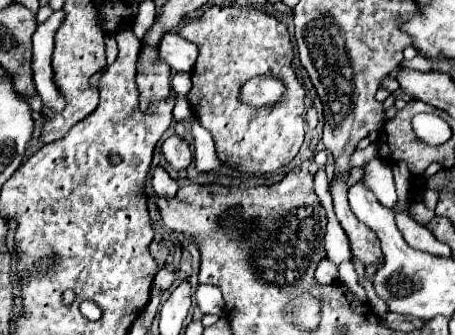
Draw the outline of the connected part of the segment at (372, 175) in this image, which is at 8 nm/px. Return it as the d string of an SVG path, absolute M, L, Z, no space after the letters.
M373 159L367 167L365 167L365 175L363 175L365 185L369 185L369 189L375 193L375 197L387 205L393 207L397 201L395 195L395 183L393 183L393 173L391 167L381 161L381 159Z

